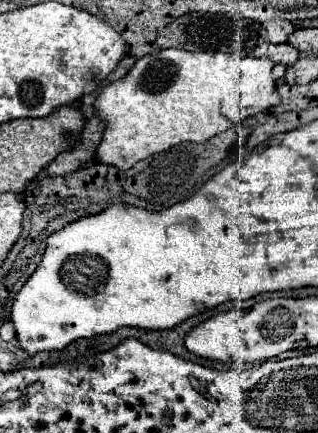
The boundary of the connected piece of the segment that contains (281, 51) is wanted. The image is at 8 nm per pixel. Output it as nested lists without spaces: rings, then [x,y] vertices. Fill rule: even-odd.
[[[268,44],[266,56],[268,56],[274,64],[286,64],[286,66],[288,66],[288,64],[292,64],[292,62],[298,60],[300,52],[298,52],[294,46],[290,46],[290,44]]]

